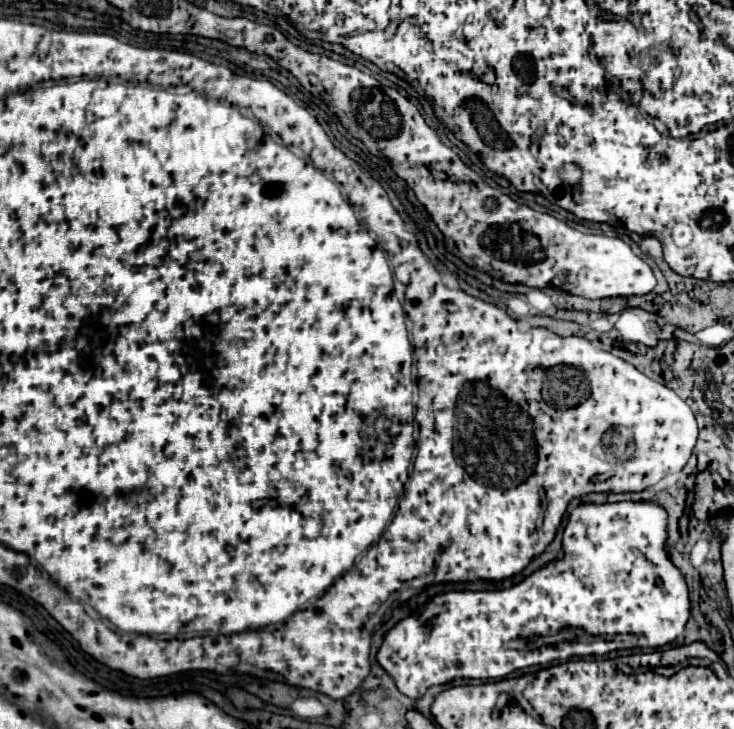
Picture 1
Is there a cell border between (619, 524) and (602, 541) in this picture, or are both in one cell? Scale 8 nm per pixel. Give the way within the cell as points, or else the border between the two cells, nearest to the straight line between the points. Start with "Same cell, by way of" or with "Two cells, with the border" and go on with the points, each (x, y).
Same cell, by way of (602, 537)

